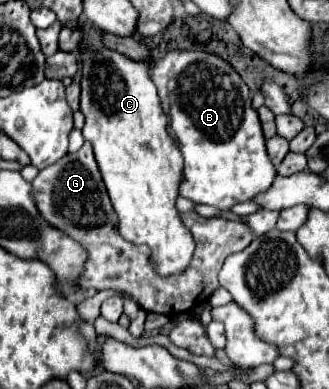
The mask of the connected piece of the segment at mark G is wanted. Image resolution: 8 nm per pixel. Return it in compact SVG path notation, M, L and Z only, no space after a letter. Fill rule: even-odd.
M84 143L80 151L68 153L46 169L42 169L32 181L32 195L36 199L36 209L48 221L50 227L64 231L68 237L76 239L88 253L84 271L78 277L78 285L86 289L120 289L134 297L134 301L154 313L164 313L174 317L178 313L188 313L194 307L206 303L206 299L220 287L218 273L228 255L246 249L254 235L250 227L242 221L232 219L206 219L198 213L180 213L182 223L190 229L196 249L192 255L192 263L186 267L184 275L172 275L172 279L160 279L156 271L152 271L150 249L138 247L126 241L118 231L118 217L106 193L104 181L100 177L92 145Z

